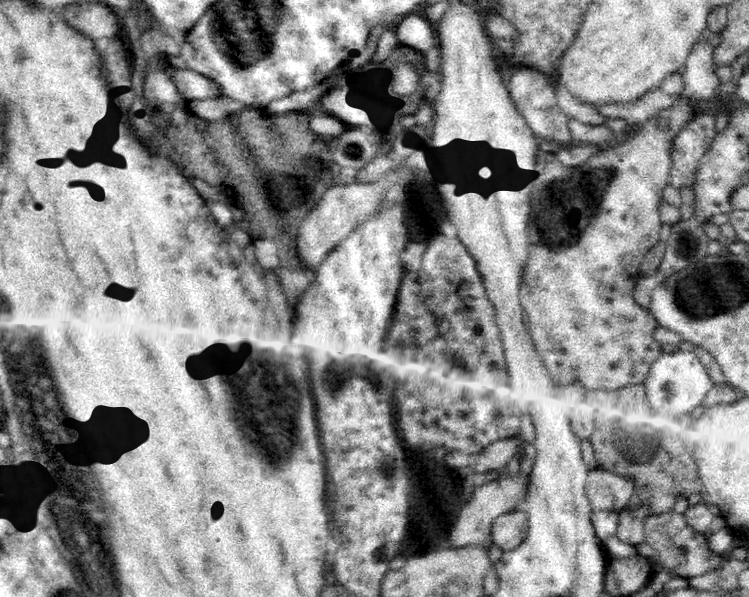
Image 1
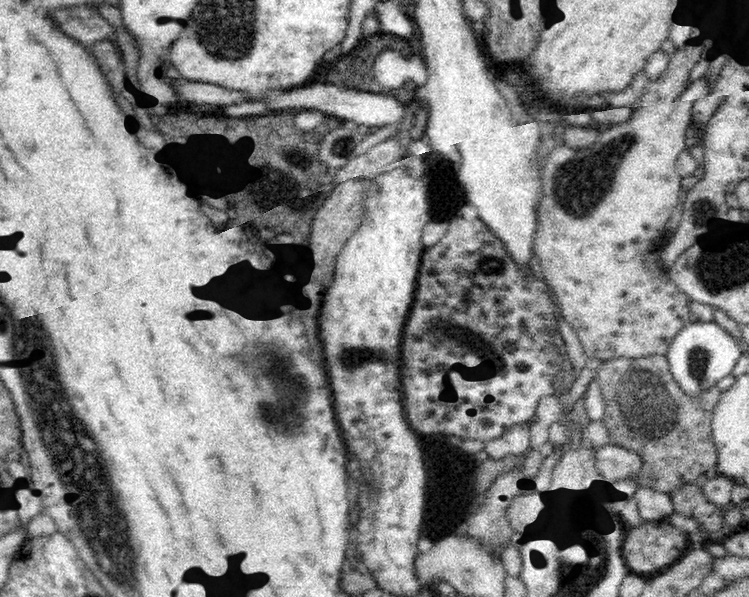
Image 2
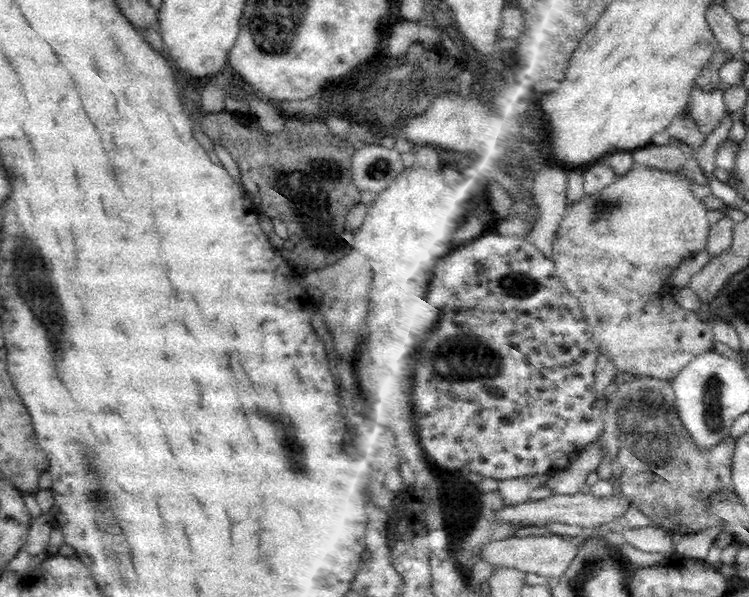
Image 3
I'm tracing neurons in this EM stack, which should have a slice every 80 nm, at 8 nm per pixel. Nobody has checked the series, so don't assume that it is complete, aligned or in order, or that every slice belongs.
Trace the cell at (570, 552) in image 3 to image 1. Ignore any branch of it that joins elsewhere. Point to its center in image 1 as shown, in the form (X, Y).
(509, 531)

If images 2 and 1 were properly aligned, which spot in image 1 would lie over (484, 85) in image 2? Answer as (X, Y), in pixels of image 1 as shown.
(497, 95)

